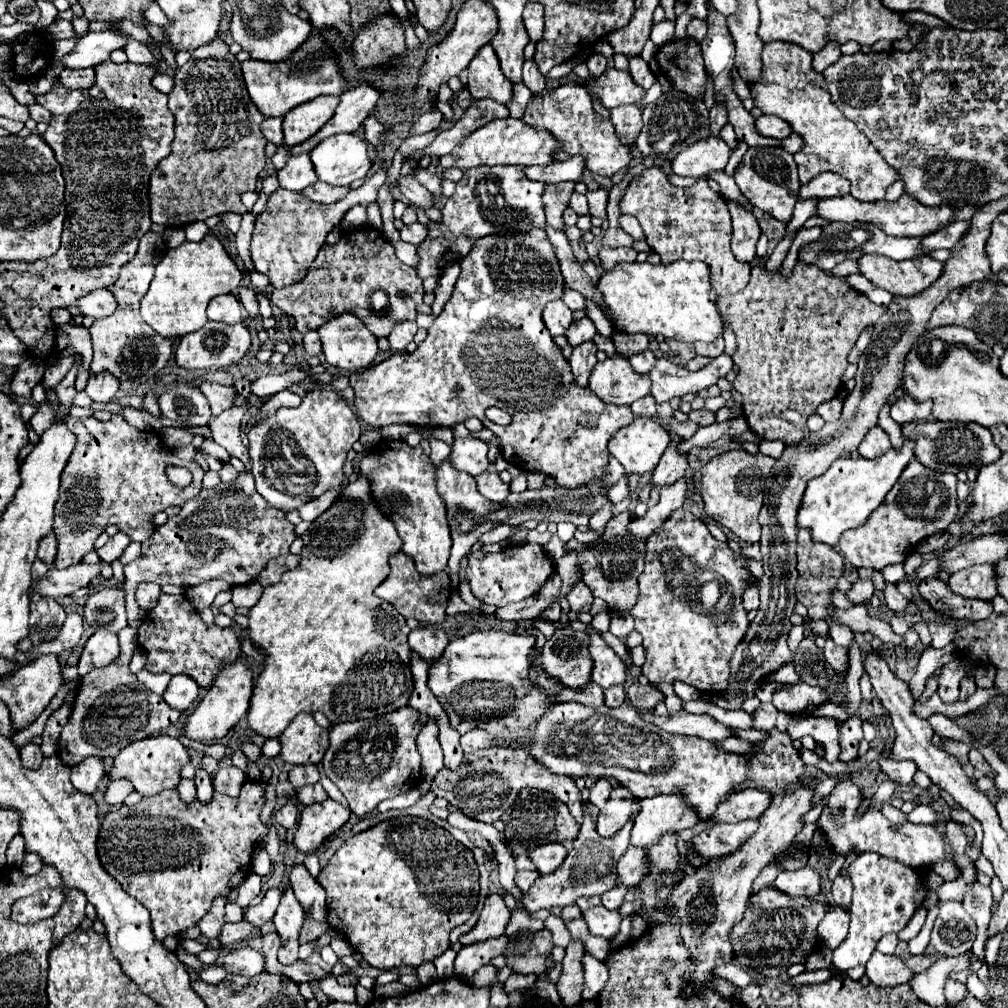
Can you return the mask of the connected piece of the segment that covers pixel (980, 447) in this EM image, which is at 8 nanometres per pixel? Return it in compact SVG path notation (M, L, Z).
M920 422L920 424L906 424L902 426L902 436L904 440L916 440L914 456L920 460L924 466L938 470L938 472L958 472L968 468L982 468L984 464L996 462L1000 458L998 446L992 442L992 434L988 428L968 422Z

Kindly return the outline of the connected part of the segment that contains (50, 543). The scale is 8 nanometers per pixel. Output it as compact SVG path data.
M50 532L46 536L46 540L40 542L40 548L38 548L38 558L44 560L48 564L48 568L54 568L54 556L56 556L56 536L54 532Z

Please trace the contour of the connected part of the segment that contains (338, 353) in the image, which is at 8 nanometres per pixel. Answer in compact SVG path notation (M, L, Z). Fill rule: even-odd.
M340 314L320 326L326 362L342 372L360 372L372 366L378 344L376 336L352 314Z

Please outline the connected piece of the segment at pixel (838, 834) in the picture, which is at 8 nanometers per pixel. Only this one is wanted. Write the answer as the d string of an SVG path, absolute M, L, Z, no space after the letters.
M840 780L830 796L826 798L826 806L816 820L816 830L828 838L832 848L836 848L836 856L846 856L848 852L876 852L886 858L894 858L906 866L920 868L920 866L932 866L938 860L944 858L944 836L938 828L930 824L892 824L888 818L884 818L878 810L870 808L860 818L856 816L860 806L860 788L852 780Z

